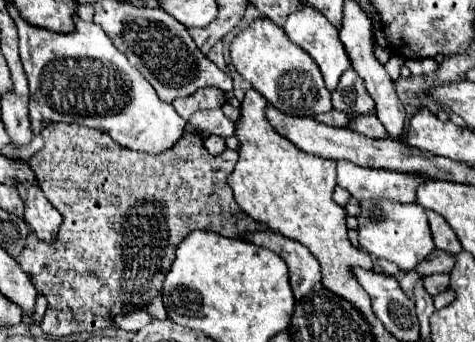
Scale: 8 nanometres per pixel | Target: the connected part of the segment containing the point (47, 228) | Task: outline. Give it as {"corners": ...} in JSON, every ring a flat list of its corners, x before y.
{"corners":[[18,182,16,188,26,204,24,220,38,234,38,238,42,238,44,242,52,242,54,234,58,232,58,226,62,222,62,216,48,202,48,198,42,194,42,188,38,184]]}

